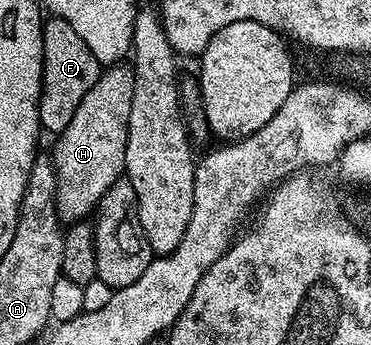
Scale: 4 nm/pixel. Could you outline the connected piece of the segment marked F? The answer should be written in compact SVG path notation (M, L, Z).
M55 16L47 17L42 26L42 84L40 106L38 107L39 125L51 134L67 128L76 107L84 94L92 88L102 71L98 59L88 50L80 34L72 26Z

